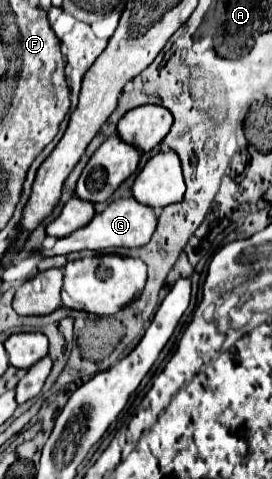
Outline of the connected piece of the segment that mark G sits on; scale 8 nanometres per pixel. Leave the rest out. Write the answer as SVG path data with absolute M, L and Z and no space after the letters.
M135 197L129 199L117 199L113 203L107 205L107 209L103 213L97 213L93 217L91 223L87 223L87 227L81 227L77 231L73 231L71 235L57 239L53 249L39 249L39 253L43 255L67 255L71 251L81 251L81 249L107 249L107 247L141 247L145 243L149 243L153 231L157 229L157 213L153 207L147 207L139 201L135 201Z

